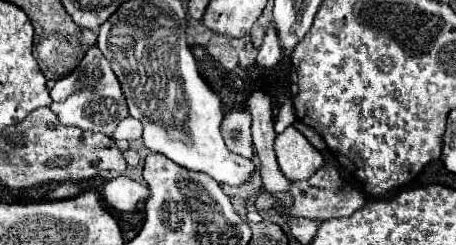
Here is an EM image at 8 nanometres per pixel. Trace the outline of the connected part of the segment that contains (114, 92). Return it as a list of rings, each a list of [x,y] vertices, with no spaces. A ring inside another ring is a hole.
[[[92,47],[70,75],[56,81],[54,89],[50,91],[50,97],[52,97],[50,109],[54,111],[58,121],[62,125],[78,127],[82,131],[92,131],[92,133],[114,131],[116,125],[128,117],[128,107],[120,91],[120,83],[112,73],[110,63],[98,51],[98,47]]]

